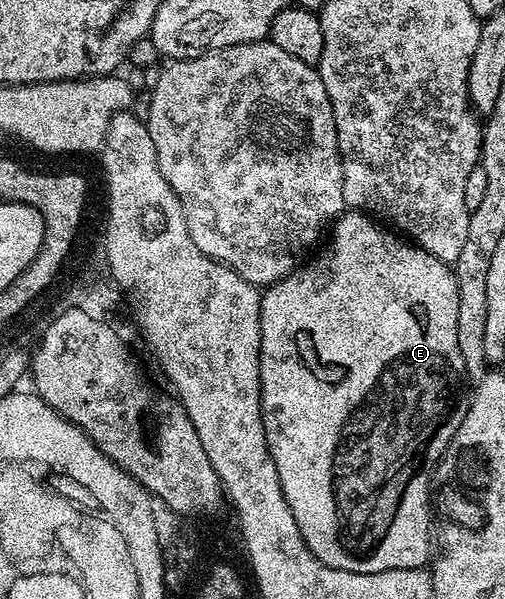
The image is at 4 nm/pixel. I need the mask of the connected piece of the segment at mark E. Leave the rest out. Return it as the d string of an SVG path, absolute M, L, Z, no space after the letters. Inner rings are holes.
M347 209L339 218L335 218L329 234L330 246L323 245L288 276L261 291L260 392L268 448L276 464L280 488L284 488L288 508L292 508L292 516L296 516L300 536L304 536L308 548L325 566L361 574L385 570L421 570L432 558L430 526L426 523L430 510L432 514L432 475L449 448L452 436L456 436L456 428L464 424L464 413L454 415L454 409L463 405L462 385L468 382L464 359L460 357L460 344L456 344L458 289L454 272L447 263L360 210ZM413 478L414 490L406 490Z

